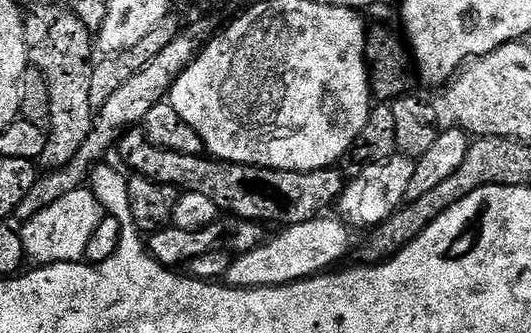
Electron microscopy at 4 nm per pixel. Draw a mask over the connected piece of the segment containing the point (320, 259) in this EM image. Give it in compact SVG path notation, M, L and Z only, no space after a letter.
M324 214L318 220L288 224L257 250L235 256L226 274L226 283L233 288L276 288L334 269L338 260L345 259L350 252L352 255L357 244L357 232L346 220L332 216Z

